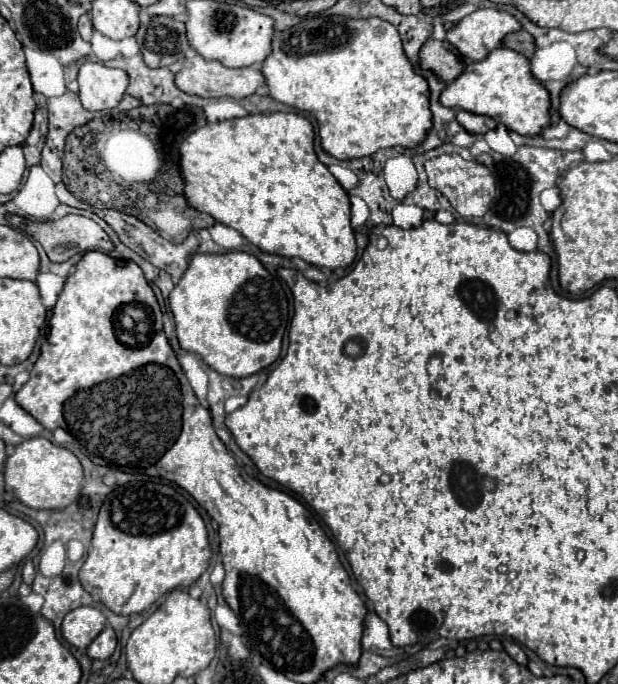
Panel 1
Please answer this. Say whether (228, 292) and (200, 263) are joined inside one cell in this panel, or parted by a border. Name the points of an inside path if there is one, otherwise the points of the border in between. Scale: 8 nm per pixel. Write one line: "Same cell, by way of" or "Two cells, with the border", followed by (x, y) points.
Same cell, by way of (212, 280)

